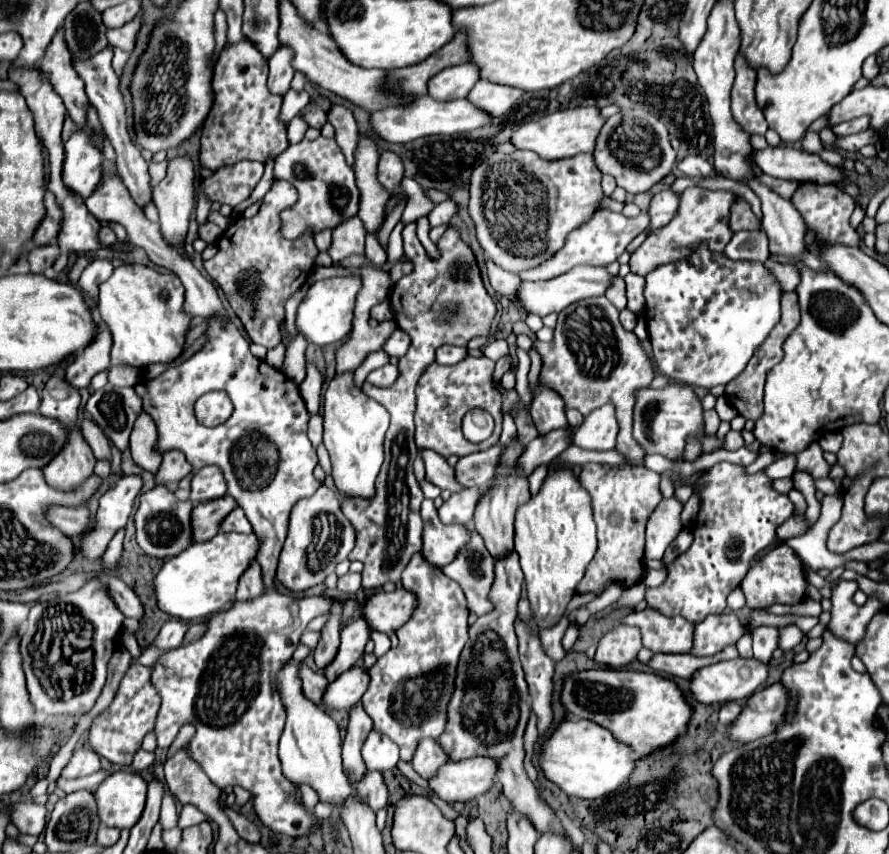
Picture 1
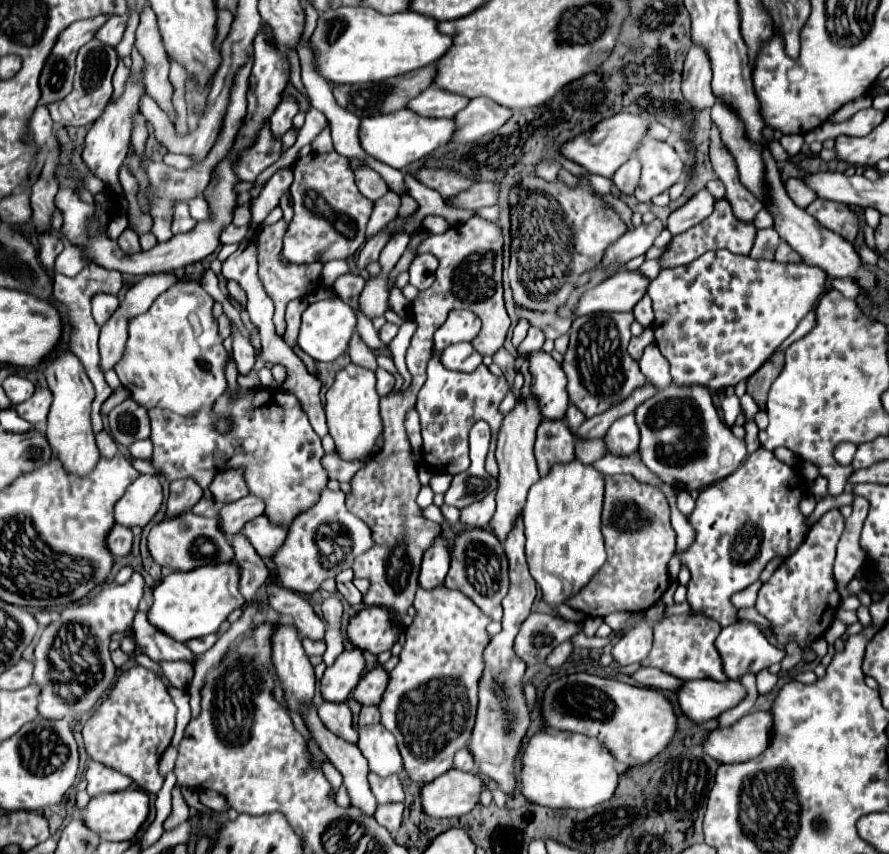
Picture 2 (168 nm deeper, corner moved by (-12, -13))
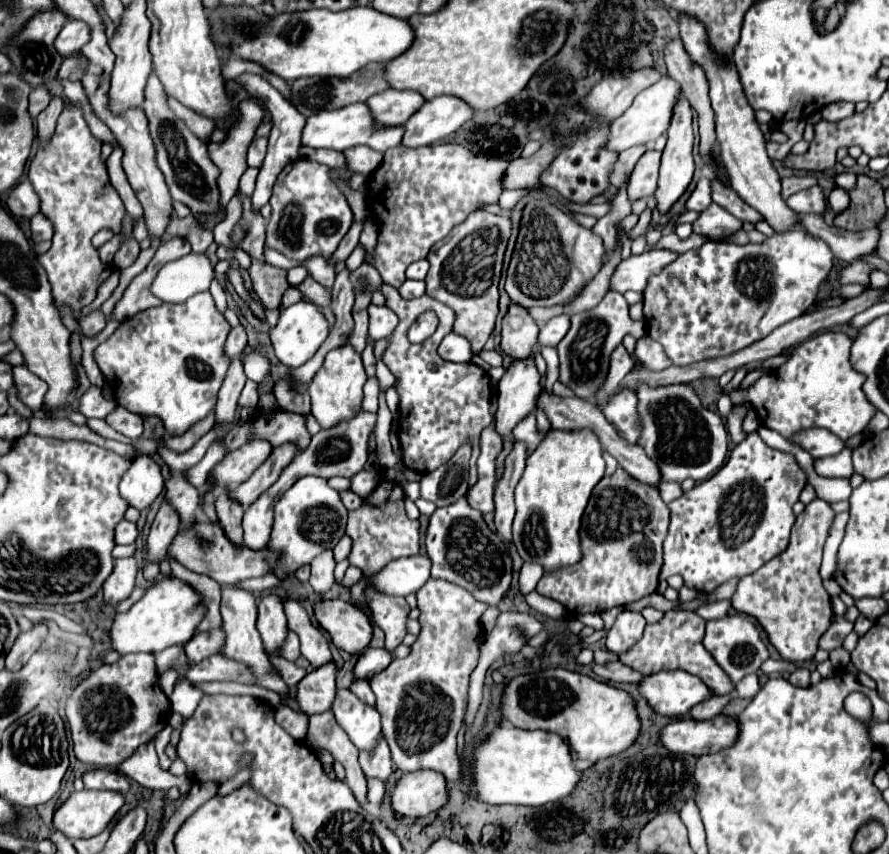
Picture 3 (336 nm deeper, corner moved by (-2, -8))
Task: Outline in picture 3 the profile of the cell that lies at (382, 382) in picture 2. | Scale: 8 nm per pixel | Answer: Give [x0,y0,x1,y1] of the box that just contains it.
[363,343,375,377]

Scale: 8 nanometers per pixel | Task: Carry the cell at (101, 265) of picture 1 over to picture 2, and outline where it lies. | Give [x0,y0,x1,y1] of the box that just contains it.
[93,294,119,326]

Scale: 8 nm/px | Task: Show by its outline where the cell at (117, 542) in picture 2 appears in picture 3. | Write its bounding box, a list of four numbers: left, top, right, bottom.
[115,519,139,545]

